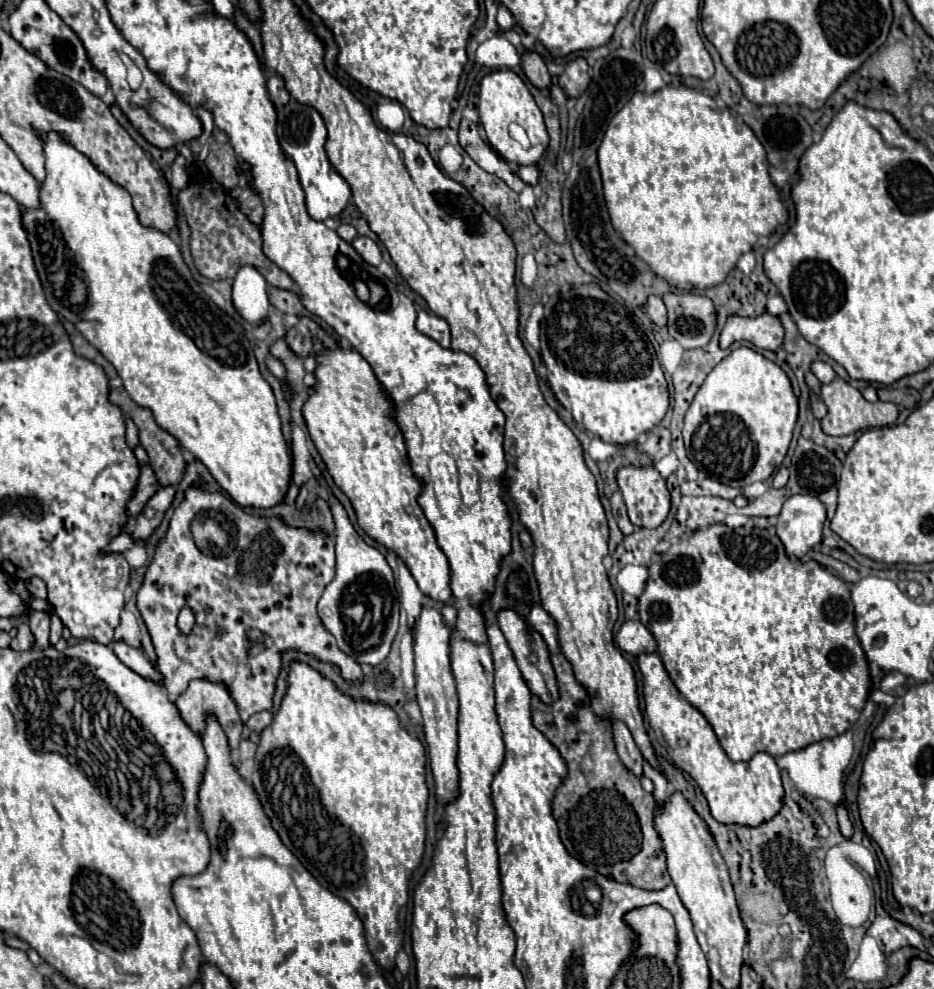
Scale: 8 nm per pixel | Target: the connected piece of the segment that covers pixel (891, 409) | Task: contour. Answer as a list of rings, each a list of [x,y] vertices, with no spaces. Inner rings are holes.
[[[835,378],[831,384],[825,384],[821,388],[821,398],[827,406],[827,416],[821,420],[823,432],[831,436],[845,436],[867,428],[879,428],[879,426],[891,426],[897,420],[897,406],[891,402],[867,402],[861,392],[853,386],[849,386],[843,378]]]

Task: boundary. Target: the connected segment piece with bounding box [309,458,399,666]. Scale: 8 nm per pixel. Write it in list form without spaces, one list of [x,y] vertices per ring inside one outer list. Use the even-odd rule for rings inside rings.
[[[309,458],[309,468],[321,484],[323,494],[327,496],[327,506],[335,520],[335,550],[337,550],[337,570],[335,578],[325,586],[323,596],[317,604],[317,612],[325,628],[337,638],[341,652],[351,656],[357,664],[377,666],[381,664],[391,648],[391,642],[397,634],[399,624],[399,596],[395,588],[393,570],[387,564],[385,556],[363,542],[363,538],[351,526],[345,508],[333,496],[329,484],[325,482],[315,460]]]

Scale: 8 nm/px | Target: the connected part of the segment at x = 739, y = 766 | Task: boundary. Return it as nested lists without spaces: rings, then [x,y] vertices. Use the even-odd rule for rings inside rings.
[[[639,654],[637,662],[643,674],[645,714],[649,726],[653,728],[657,742],[667,750],[675,766],[685,770],[697,782],[709,802],[715,820],[723,824],[743,826],[759,826],[761,822],[771,820],[771,816],[779,812],[783,800],[781,770],[775,758],[765,752],[757,752],[747,762],[729,760],[729,756],[719,746],[717,736],[707,718],[693,704],[689,704],[671,682],[659,654]],[[682,740],[685,740],[685,746],[681,746]]]

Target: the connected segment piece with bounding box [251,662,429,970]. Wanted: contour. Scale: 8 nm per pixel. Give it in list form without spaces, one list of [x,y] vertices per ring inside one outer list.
[[[293,662],[289,670],[289,688],[281,702],[281,708],[275,716],[275,720],[261,732],[261,742],[255,754],[255,768],[251,776],[251,784],[273,822],[273,828],[281,836],[283,844],[299,858],[299,862],[317,878],[317,882],[327,888],[335,890],[333,894],[347,900],[359,914],[365,926],[367,946],[375,958],[375,962],[383,970],[391,970],[395,966],[395,956],[403,944],[403,930],[405,930],[405,914],[407,914],[407,900],[409,900],[409,878],[417,870],[423,858],[425,848],[425,810],[427,810],[427,784],[425,784],[425,748],[423,744],[409,736],[401,726],[399,718],[391,708],[383,708],[383,704],[363,704],[363,700],[355,702],[349,696],[341,694],[333,682],[323,678],[317,670],[309,668],[307,664]]]

